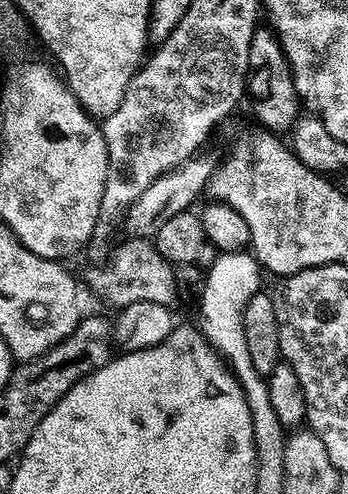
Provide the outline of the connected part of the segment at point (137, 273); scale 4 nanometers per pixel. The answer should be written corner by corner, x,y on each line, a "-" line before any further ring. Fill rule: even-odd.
139,238
128,239
124,244
121,242
113,252
114,259
89,281
88,287
106,306
112,307
111,309
119,309
137,301
150,301
171,308
176,299
173,264
162,258
151,238

